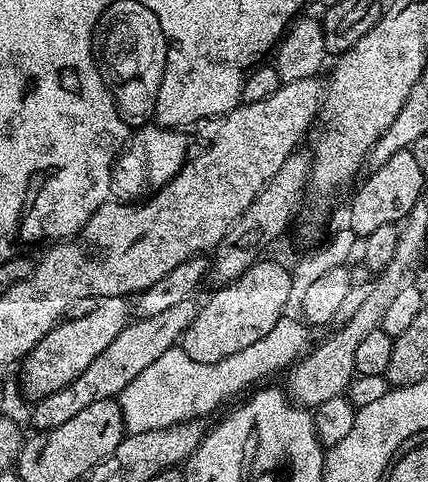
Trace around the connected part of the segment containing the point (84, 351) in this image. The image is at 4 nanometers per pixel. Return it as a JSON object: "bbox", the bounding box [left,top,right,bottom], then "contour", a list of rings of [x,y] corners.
{"bbox":[19,296,131,401],"contour":[[[126,296],[107,297],[98,299],[95,309],[86,315],[78,314],[74,317],[66,318],[64,321],[53,327],[35,349],[26,355],[19,364],[21,370],[21,387],[30,395],[30,400],[36,401],[45,398],[46,395],[55,393],[75,381],[119,333],[131,322],[131,303]]]}

